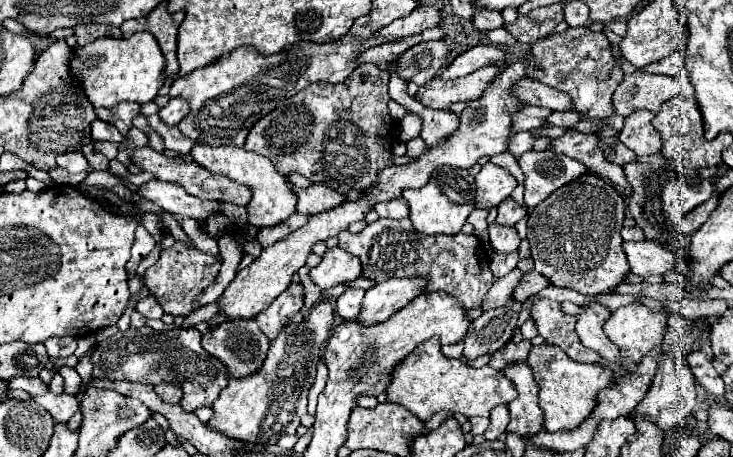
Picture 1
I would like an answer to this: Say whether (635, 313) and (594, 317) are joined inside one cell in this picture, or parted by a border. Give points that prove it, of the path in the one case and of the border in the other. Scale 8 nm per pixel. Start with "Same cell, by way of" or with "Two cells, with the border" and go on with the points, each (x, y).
Two cells, with the border (612, 313), (603, 328), (609, 340), (619, 349), (620, 359), (623, 360)

